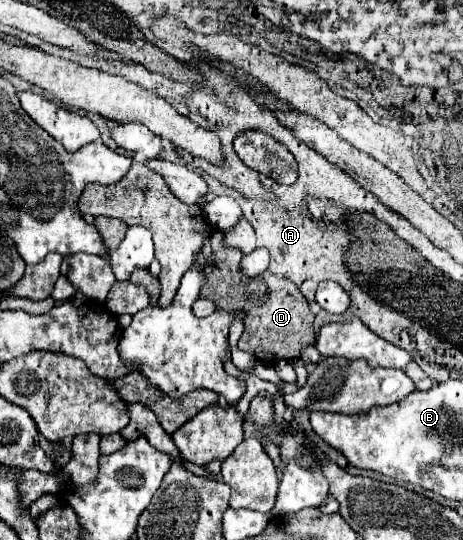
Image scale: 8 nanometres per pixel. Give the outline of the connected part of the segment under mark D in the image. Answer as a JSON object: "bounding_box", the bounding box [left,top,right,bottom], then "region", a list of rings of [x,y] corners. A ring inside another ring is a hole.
{"bounding_box":[196,230,314,360],"region":[[[216,230],[212,234],[212,248],[214,256],[204,258],[202,252],[196,256],[196,262],[202,266],[202,272],[206,274],[206,286],[202,288],[200,298],[210,298],[218,310],[228,312],[244,312],[244,334],[238,342],[240,350],[254,354],[258,360],[294,360],[300,356],[300,350],[304,346],[314,344],[314,314],[308,308],[306,298],[300,294],[298,286],[290,282],[288,278],[274,276],[272,272],[264,272],[260,276],[244,276],[238,268],[238,262],[242,260],[240,250],[226,248],[222,244],[222,232]],[[222,264],[230,264],[228,268],[228,280],[218,274],[218,280],[214,280],[214,272],[220,270]]]}

